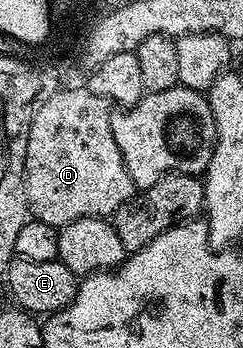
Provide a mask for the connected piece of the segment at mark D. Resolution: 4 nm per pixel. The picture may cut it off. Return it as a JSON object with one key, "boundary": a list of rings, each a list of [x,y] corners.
{"boundary":[[[86,86],[60,89],[37,109],[33,125],[29,129],[29,145],[25,153],[23,180],[27,190],[27,205],[30,214],[45,221],[45,225],[61,228],[81,217],[111,217],[128,199],[136,194],[137,188],[125,169],[121,149],[113,141],[111,128],[112,104],[88,91]]]}

